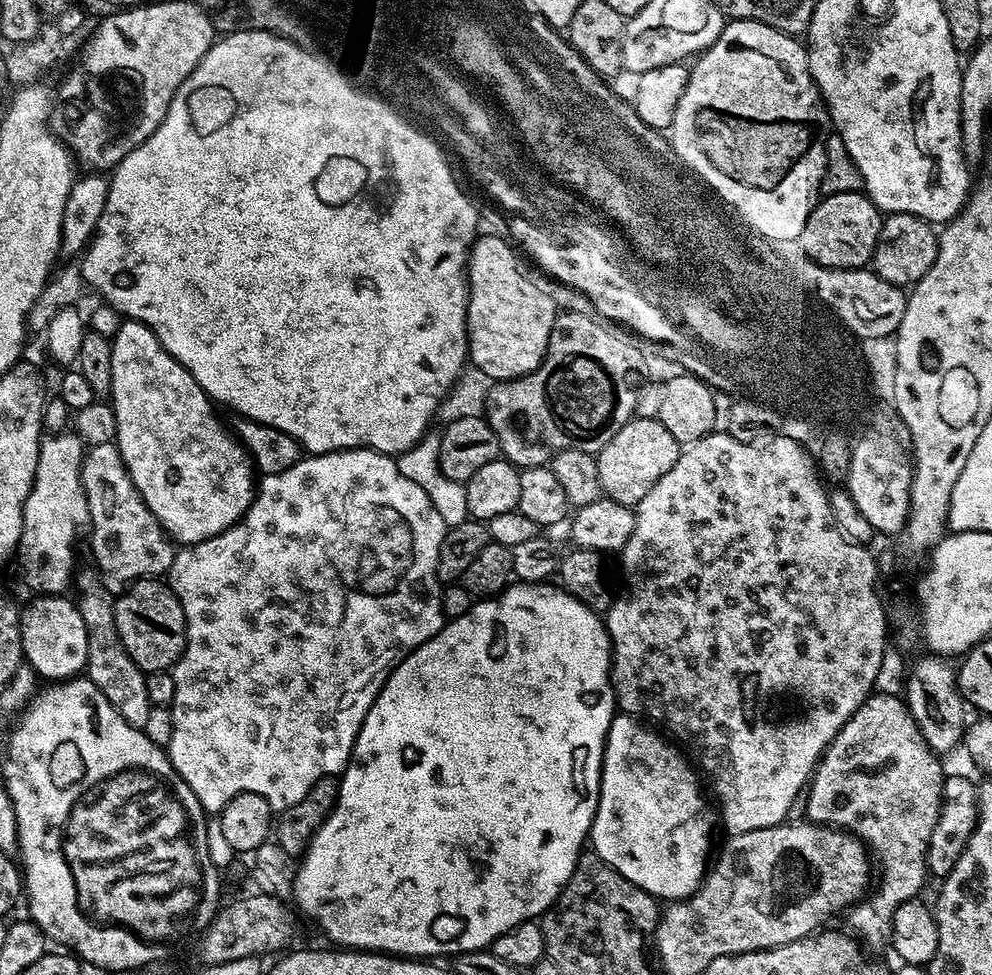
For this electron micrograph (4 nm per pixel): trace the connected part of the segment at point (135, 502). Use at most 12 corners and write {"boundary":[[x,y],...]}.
{"boundary":[[115,443],[80,465],[92,556],[120,594],[177,549]]}

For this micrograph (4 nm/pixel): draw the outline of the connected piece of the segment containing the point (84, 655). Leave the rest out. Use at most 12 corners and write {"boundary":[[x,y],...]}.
{"boundary":[[37,595],[20,613],[25,661],[41,679],[81,675],[79,607]]}

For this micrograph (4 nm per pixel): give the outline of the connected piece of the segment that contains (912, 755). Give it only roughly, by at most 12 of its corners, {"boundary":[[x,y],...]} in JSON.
{"boundary":[[866,697],[806,788],[807,819],[878,865],[865,945],[921,895],[946,769],[907,703]]}

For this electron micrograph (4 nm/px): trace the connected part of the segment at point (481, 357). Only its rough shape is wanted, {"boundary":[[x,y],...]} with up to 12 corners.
{"boundary":[[490,234],[468,271],[468,360],[538,370],[555,298]]}

